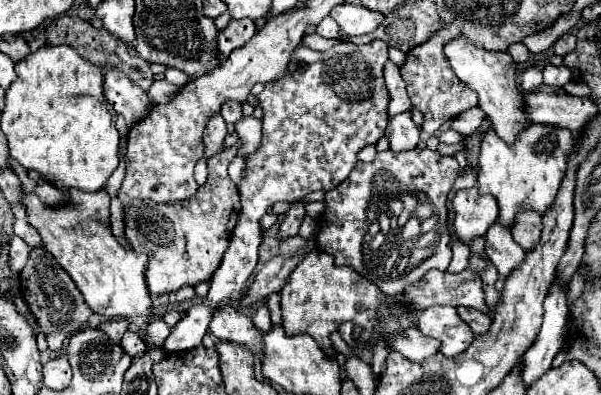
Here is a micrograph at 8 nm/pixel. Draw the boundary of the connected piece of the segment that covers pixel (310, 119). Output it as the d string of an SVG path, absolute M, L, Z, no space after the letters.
M380 39L366 43L366 45L352 45L352 43L336 43L330 51L312 51L304 45L294 49L294 59L304 61L306 69L296 69L294 73L286 73L284 77L270 81L264 85L264 91L258 95L258 101L264 109L262 117L262 145L260 149L246 159L246 173L244 183L240 185L240 219L232 231L230 245L224 253L224 259L218 271L210 279L210 289L206 301L188 309L186 317L172 329L168 339L164 341L166 351L188 351L190 347L198 347L204 333L208 331L212 313L228 301L234 293L242 293L246 281L254 273L258 263L258 247L264 239L264 229L260 227L262 215L276 203L276 201L300 201L312 191L330 191L336 187L358 163L356 155L366 145L376 145L378 139L384 135L388 125L388 103L390 93L386 89L382 67L388 59L388 45Z

